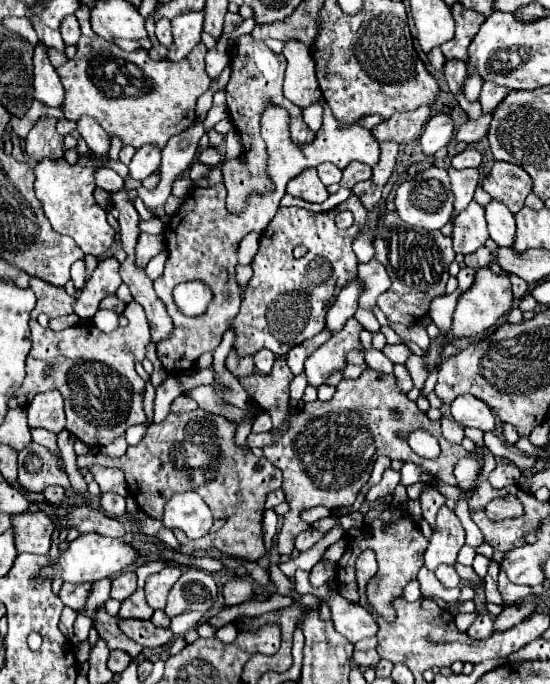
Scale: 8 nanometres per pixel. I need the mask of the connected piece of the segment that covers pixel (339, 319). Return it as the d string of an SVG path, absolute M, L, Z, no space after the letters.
M353 281L347 283L343 287L343 291L337 295L337 301L333 303L333 307L327 311L327 331L331 333L339 333L345 323L355 315L357 311L357 301L361 295L361 283Z

